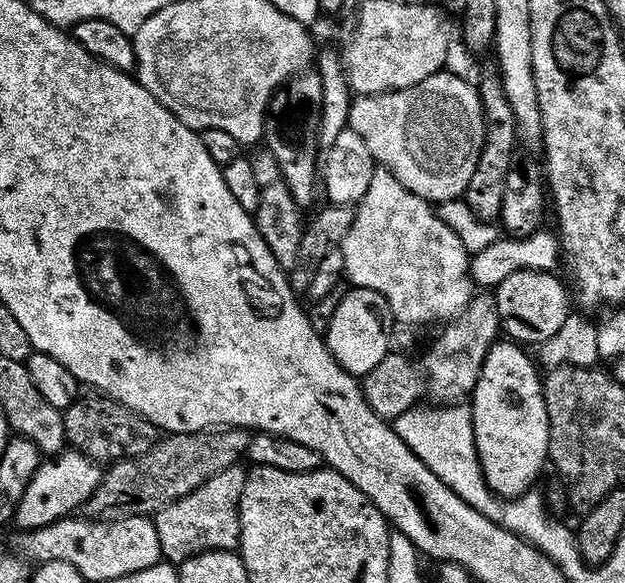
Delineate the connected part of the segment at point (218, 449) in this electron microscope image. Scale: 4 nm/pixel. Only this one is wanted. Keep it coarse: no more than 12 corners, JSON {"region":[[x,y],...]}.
{"region":[[252,434],[168,436],[112,464],[98,523],[154,518],[244,460]]}

